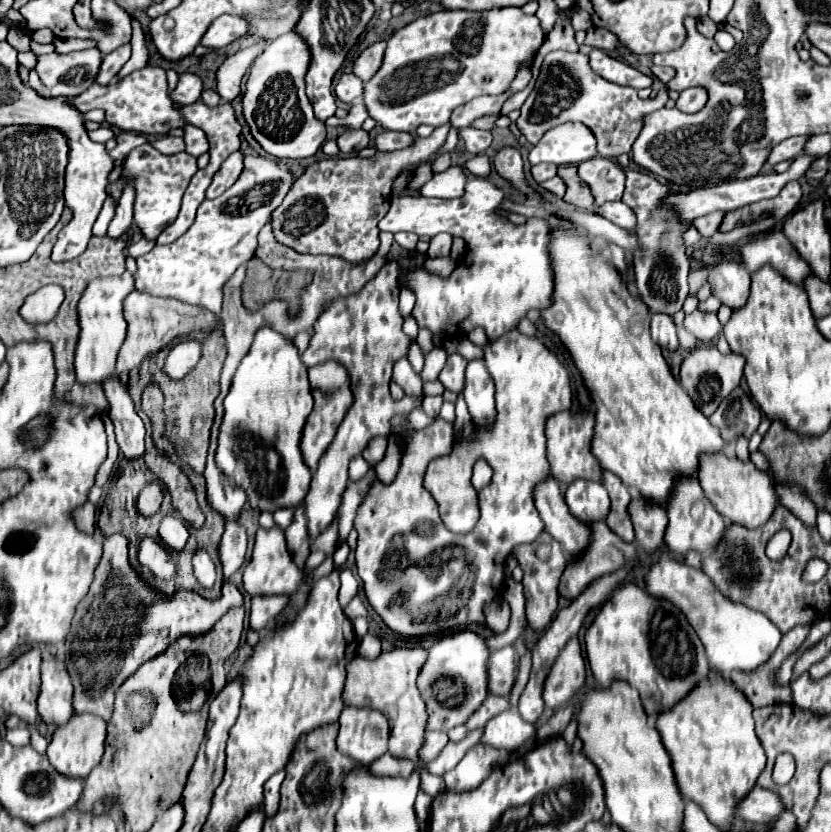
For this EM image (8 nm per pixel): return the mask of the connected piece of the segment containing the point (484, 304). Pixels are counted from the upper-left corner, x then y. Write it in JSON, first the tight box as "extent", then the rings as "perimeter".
{"extent":[380,177,552,341],"perimeter":[[[476,177],[466,183],[466,193],[462,199],[392,199],[390,211],[380,221],[380,231],[410,231],[419,237],[434,237],[438,233],[450,233],[454,237],[462,237],[468,245],[466,259],[458,269],[452,271],[450,277],[438,277],[436,273],[428,273],[423,268],[410,267],[401,276],[402,285],[414,289],[416,305],[414,305],[414,319],[420,327],[430,329],[432,333],[440,335],[458,335],[468,333],[476,325],[486,329],[490,341],[500,337],[502,333],[516,327],[516,323],[526,315],[528,309],[544,309],[550,303],[552,295],[552,269],[548,263],[548,221],[546,219],[528,219],[524,225],[512,225],[502,215],[498,215],[498,205],[505,196],[503,191],[496,191],[496,185],[490,179]]]}

